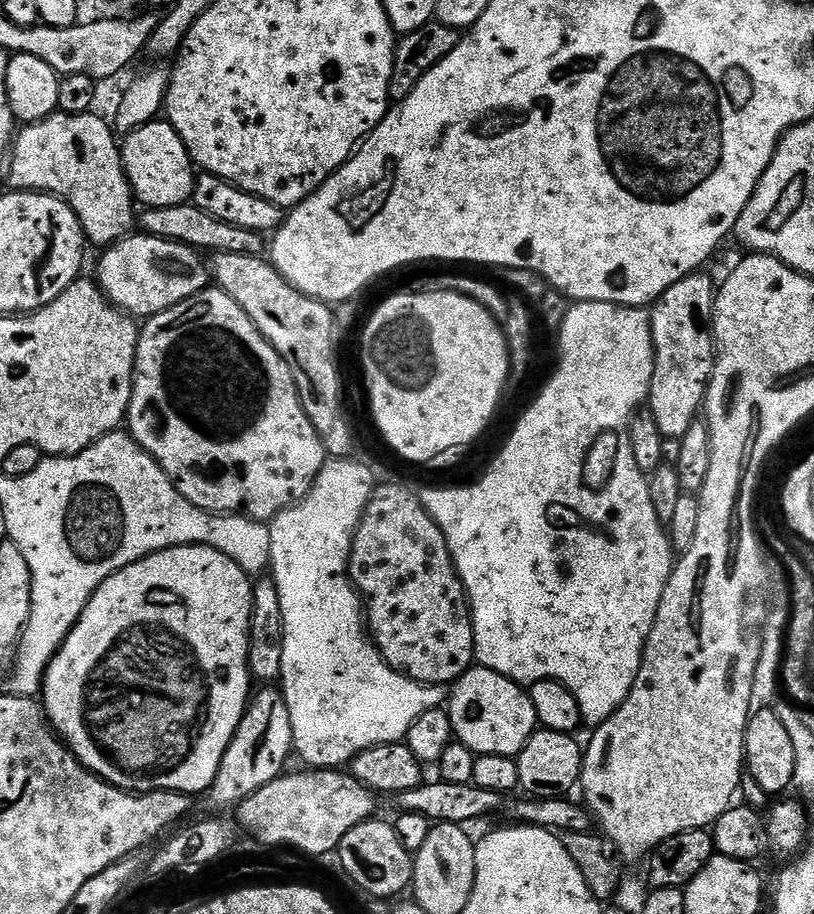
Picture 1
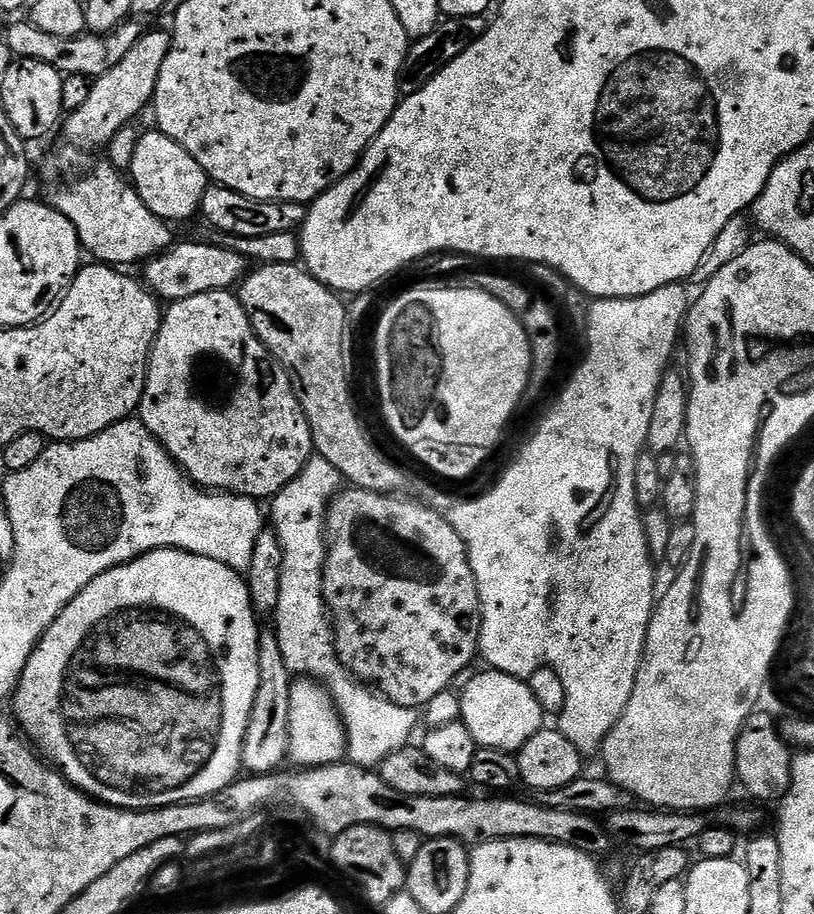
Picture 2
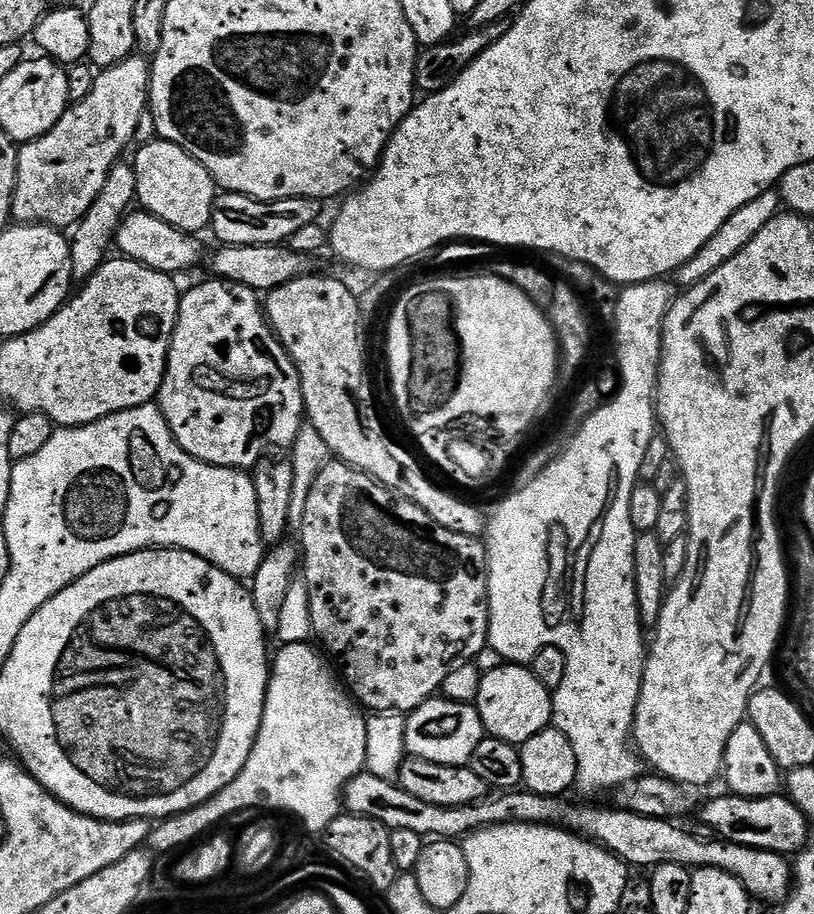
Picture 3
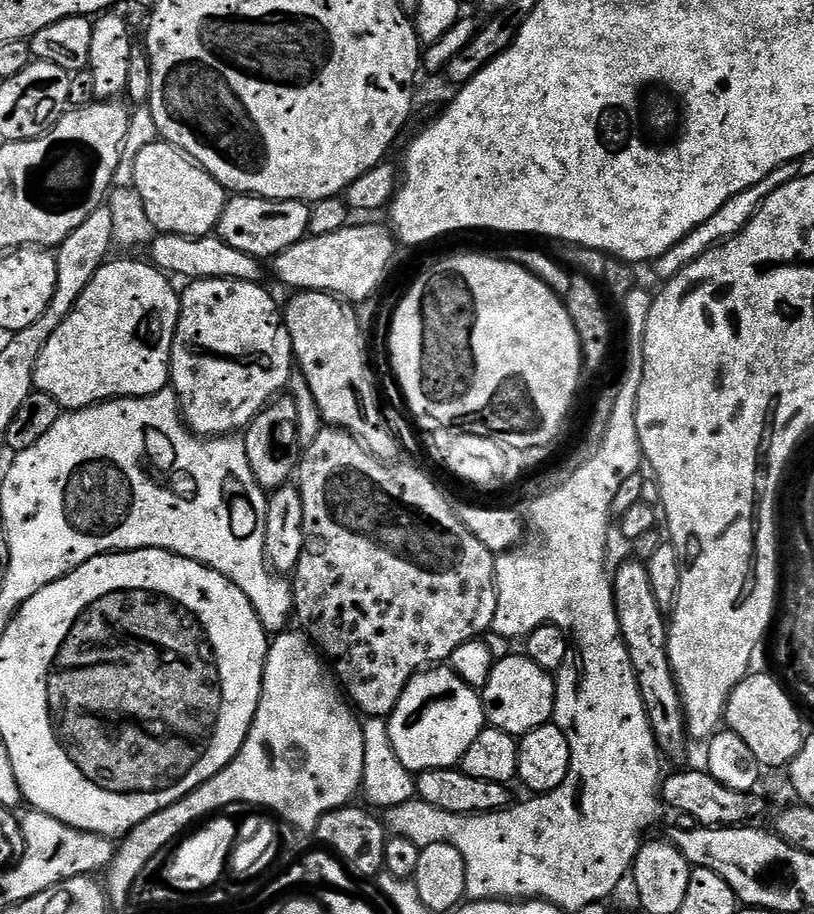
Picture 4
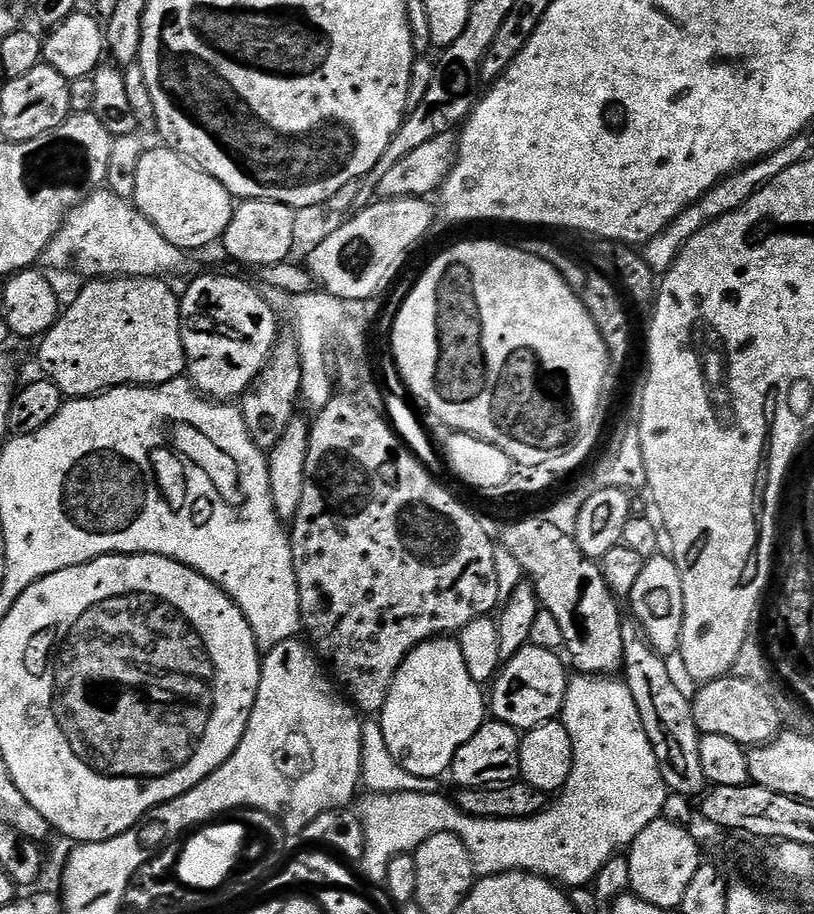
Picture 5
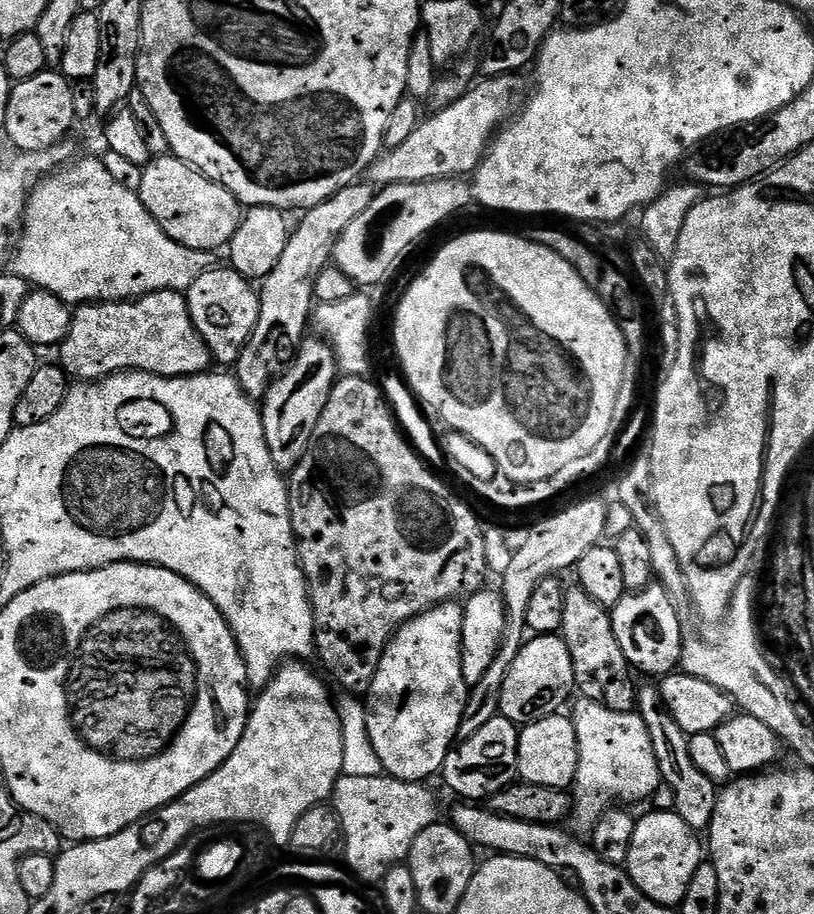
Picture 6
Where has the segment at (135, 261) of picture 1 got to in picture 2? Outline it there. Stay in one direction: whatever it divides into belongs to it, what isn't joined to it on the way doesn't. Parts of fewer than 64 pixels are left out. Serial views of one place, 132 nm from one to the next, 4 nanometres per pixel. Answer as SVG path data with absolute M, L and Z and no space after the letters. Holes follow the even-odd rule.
M176 242L167 252L155 256L143 265L142 280L161 301L171 302L182 298L194 298L194 294L235 289L244 279L249 268L249 261L234 250L226 250L222 246L207 242L201 244Z

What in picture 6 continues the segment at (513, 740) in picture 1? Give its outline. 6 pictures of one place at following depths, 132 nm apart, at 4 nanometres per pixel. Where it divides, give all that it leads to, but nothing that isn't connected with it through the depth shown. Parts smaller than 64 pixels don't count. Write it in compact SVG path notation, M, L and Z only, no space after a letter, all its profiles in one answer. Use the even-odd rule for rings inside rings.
M556 634L533 635L520 648L518 658L514 658L514 666L510 666L510 674L506 674L506 682L502 686L500 715L517 726L555 716L563 709L560 707L564 703L569 703L568 695L573 695L575 687L574 662L564 639Z

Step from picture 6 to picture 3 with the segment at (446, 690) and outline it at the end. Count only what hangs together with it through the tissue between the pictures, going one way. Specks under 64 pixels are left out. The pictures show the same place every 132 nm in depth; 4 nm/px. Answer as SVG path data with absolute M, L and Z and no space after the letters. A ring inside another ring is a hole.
M433 698L407 713L404 721L404 747L407 755L426 758L430 762L446 766L467 765L478 742L484 739L484 723L475 703L459 704L453 700Z

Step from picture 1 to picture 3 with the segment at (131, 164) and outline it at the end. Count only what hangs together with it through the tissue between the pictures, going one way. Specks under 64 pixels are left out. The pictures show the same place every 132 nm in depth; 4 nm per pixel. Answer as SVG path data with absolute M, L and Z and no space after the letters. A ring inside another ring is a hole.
M152 138L136 152L136 199L139 207L151 216L162 218L183 232L200 234L211 225L212 207L218 195L218 185L210 173L182 146L169 140Z

